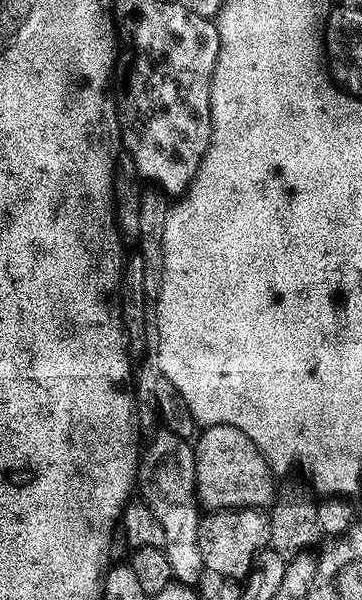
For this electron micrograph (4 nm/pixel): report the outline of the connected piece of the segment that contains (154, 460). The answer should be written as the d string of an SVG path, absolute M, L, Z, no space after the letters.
M166 428L160 430L140 451L135 486L140 501L151 508L155 520L159 520L159 528L163 528L163 549L167 564L171 564L173 578L178 582L193 584L203 574L201 553L197 547L199 503L193 484L193 460L188 449L181 450L183 439L180 436Z

